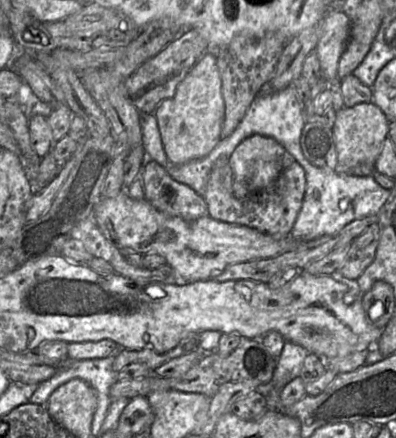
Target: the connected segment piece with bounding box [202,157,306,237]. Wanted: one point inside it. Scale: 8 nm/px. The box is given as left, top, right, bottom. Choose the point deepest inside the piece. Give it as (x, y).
(274, 210)

